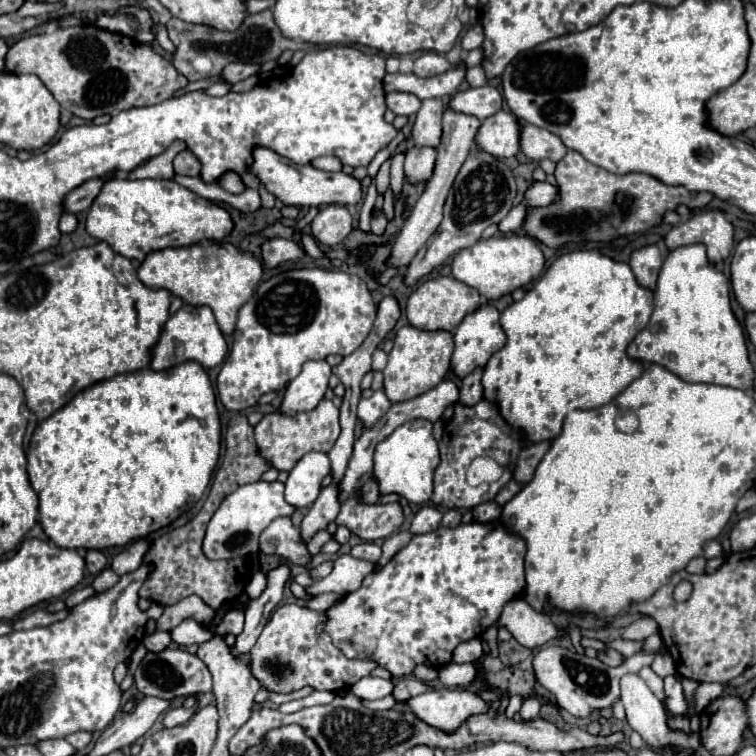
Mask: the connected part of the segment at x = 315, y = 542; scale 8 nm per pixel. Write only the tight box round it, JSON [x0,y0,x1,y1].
[307,530,331,556]

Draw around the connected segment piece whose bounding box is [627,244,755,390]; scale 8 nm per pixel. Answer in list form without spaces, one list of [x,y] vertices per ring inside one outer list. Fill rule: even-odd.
[[[703,244],[681,246],[667,254],[653,296],[653,316],[629,344],[629,358],[659,364],[685,382],[753,388],[755,370],[749,362],[743,328],[731,308],[730,284],[723,272],[707,262]]]

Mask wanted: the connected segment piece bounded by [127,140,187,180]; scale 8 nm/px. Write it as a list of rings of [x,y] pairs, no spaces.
[[[175,140],[163,154],[153,156],[149,160],[145,160],[143,164],[139,164],[135,170],[131,170],[127,174],[129,180],[137,180],[137,178],[171,178],[173,176],[173,158],[185,150],[187,144],[183,140]]]

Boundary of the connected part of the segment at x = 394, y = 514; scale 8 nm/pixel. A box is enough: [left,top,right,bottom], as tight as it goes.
[335,498,403,540]

